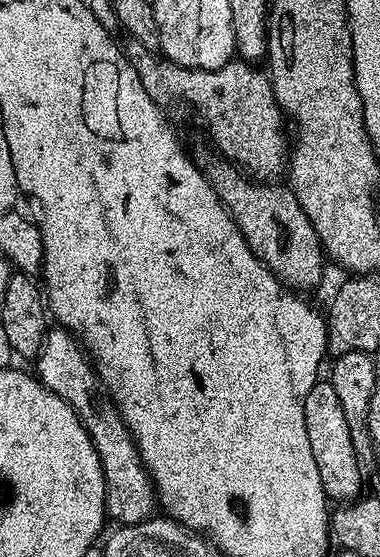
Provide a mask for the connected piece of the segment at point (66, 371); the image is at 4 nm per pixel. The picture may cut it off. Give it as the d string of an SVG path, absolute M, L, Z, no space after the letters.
M53 327L44 337L44 345L40 347L40 354L35 357L34 364L35 375L75 410L98 450L106 482L104 507L107 515L111 519L113 516L117 520L115 523L120 526L149 519L153 515L152 507L155 509L158 504L156 489L152 487L152 479L140 461L140 452L136 449L132 431L124 424L119 410L106 395L102 381L96 375L87 352L80 347L79 340L68 329Z

